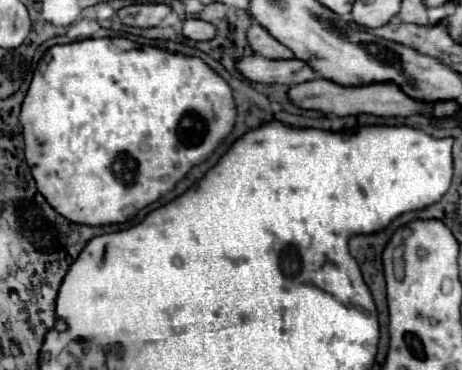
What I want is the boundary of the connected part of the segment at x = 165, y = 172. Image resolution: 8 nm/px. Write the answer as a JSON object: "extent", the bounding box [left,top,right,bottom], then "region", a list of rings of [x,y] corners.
{"extent":[21,38,233,227],"region":[[[126,38],[85,39],[51,47],[21,107],[25,159],[37,189],[65,219],[93,227],[125,223],[173,191],[195,165],[213,155],[233,123],[231,87],[201,59],[141,47]]]}

